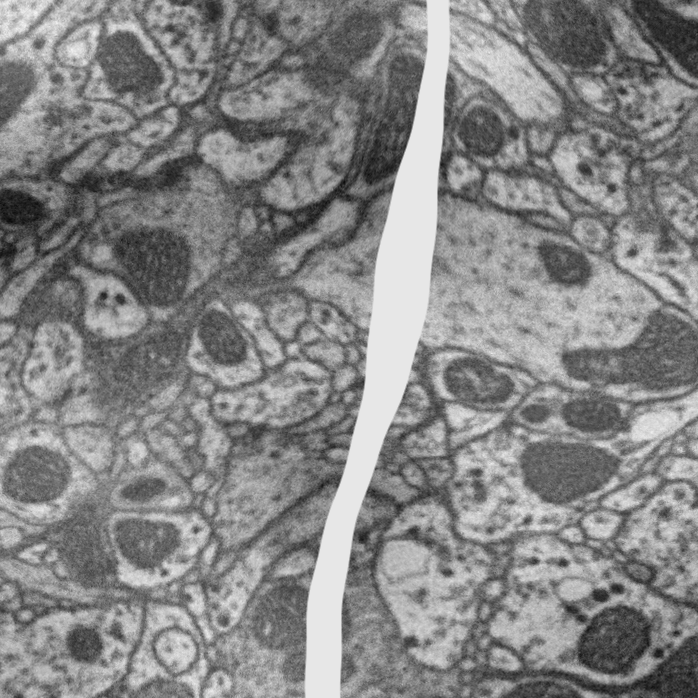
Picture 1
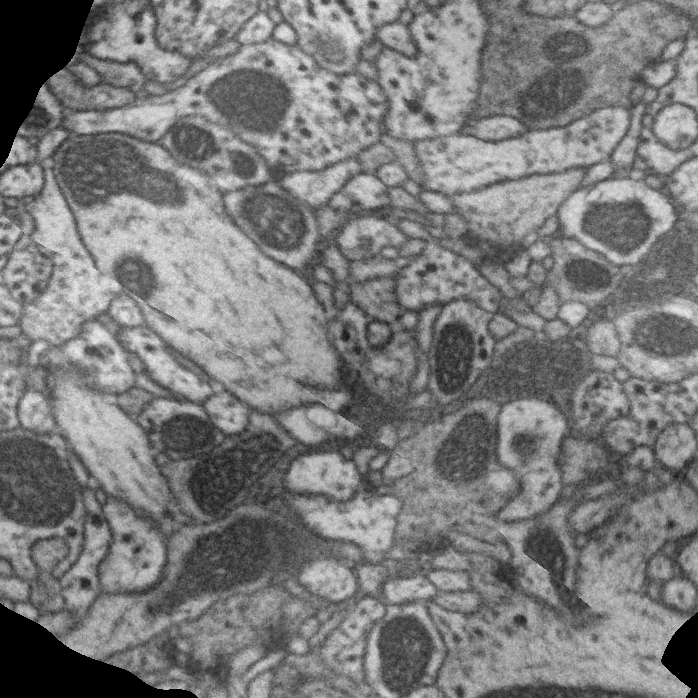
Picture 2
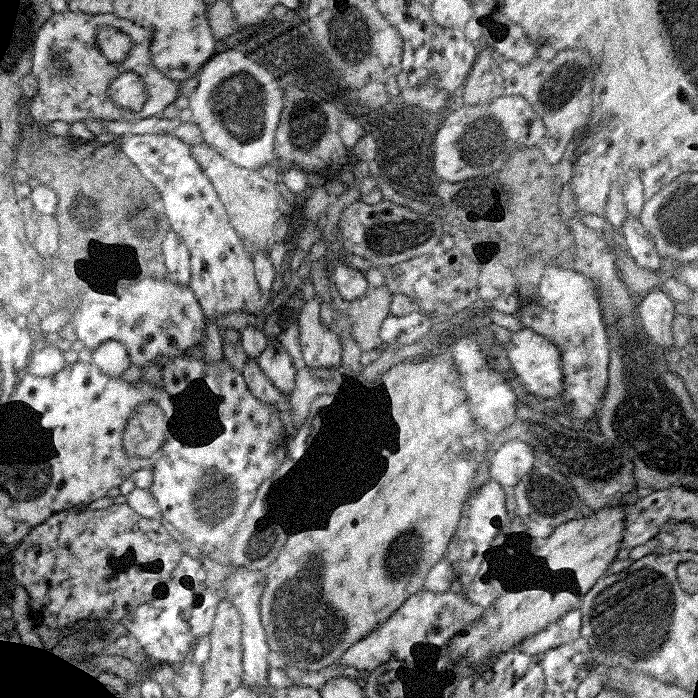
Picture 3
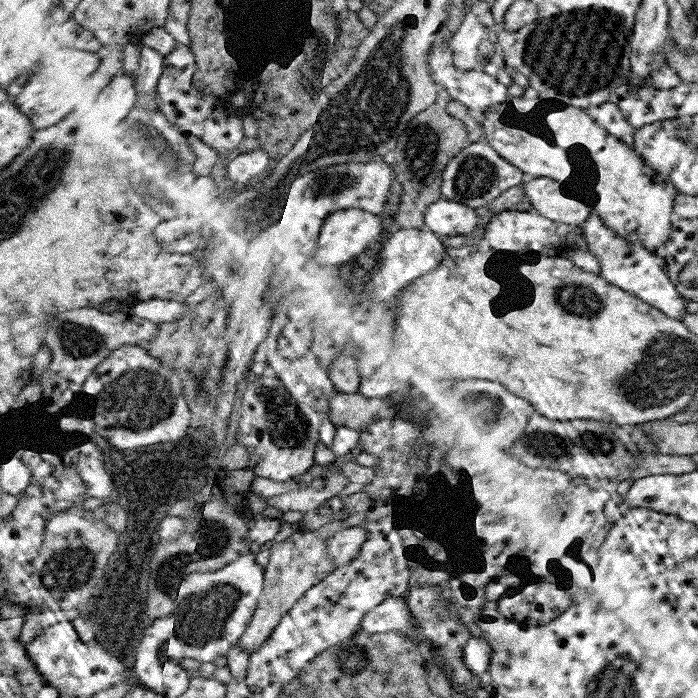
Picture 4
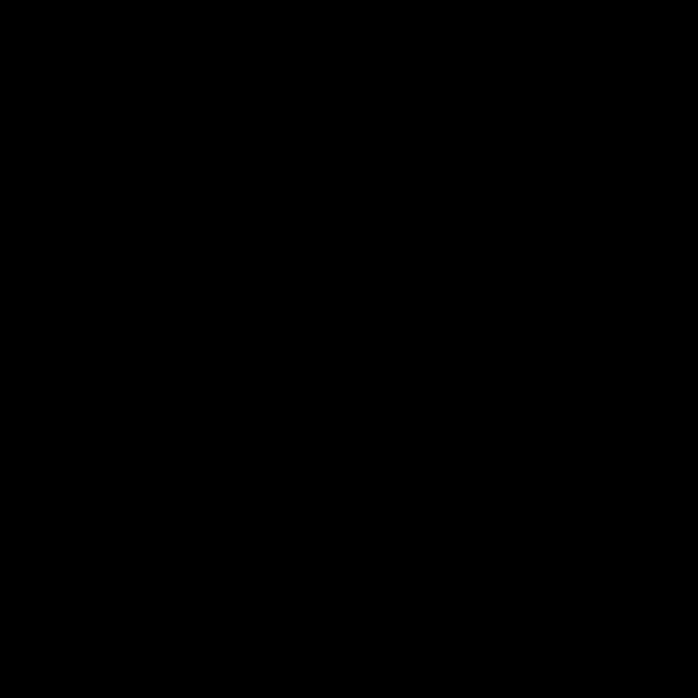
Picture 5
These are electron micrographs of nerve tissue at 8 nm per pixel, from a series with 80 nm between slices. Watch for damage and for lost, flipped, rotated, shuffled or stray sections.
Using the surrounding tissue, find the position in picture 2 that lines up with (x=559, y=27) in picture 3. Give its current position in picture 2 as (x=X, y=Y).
(x=601, y=563)

